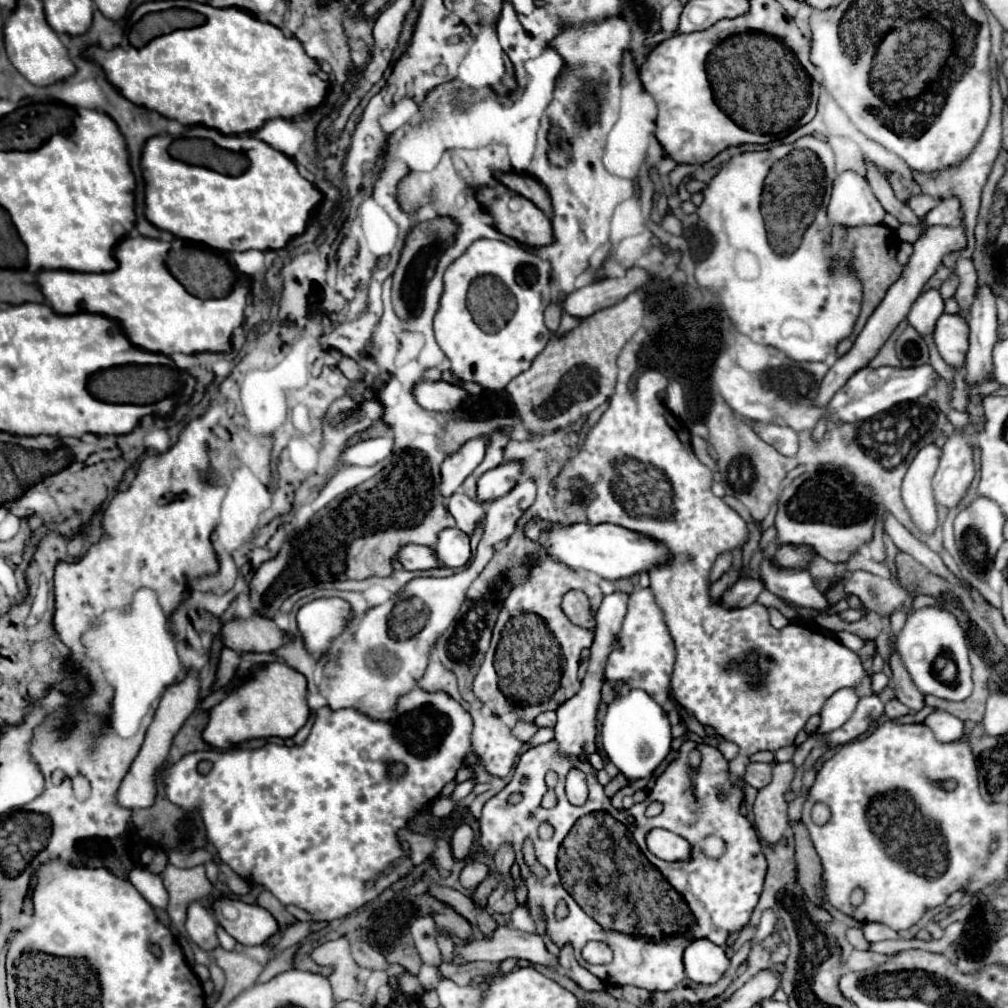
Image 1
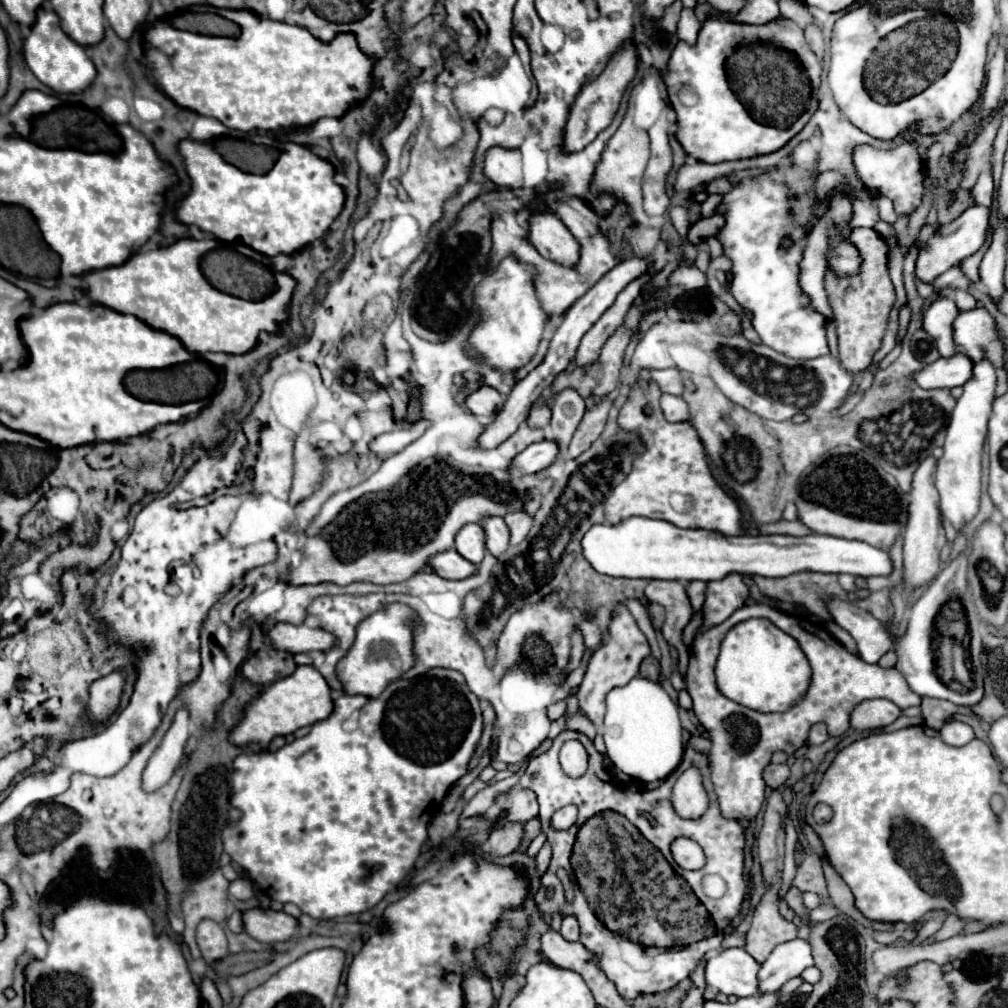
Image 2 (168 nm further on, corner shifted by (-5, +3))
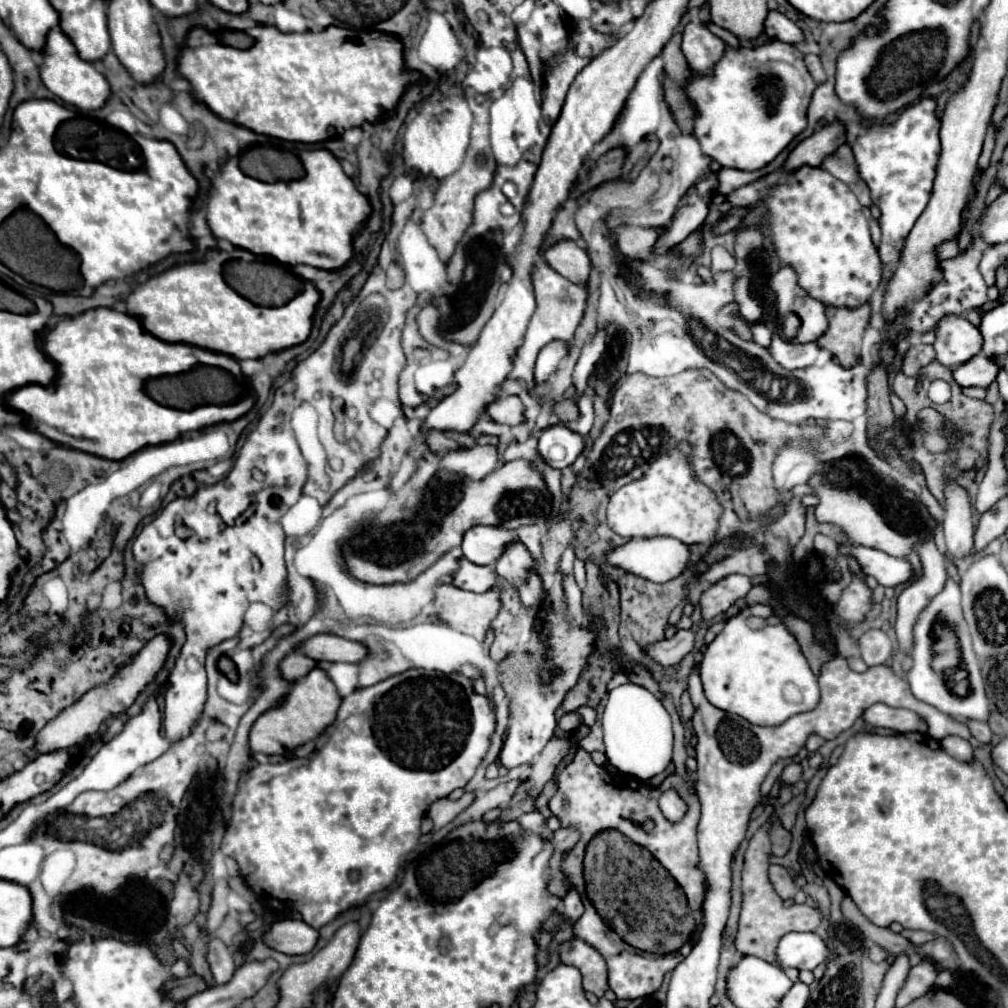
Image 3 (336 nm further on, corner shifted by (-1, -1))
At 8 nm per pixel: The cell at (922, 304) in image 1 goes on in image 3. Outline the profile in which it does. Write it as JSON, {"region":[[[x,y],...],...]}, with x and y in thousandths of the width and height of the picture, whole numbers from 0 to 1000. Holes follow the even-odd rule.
{"region":[[[937,315],[929,325],[929,357],[940,365],[954,363],[974,347],[974,331],[958,315]]]}

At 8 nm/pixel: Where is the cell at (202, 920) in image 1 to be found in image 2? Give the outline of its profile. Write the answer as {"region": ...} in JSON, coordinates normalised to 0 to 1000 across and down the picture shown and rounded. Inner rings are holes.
{"region":[[[200,913],[194,921],[194,935],[204,952],[218,952],[226,946],[222,921],[212,913]]]}

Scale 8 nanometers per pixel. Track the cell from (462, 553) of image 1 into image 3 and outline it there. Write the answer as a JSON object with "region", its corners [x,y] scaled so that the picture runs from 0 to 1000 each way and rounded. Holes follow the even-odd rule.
{"region":[[[470,522],[460,530],[458,548],[470,560],[490,560],[504,540],[510,538],[510,530],[496,522]]]}

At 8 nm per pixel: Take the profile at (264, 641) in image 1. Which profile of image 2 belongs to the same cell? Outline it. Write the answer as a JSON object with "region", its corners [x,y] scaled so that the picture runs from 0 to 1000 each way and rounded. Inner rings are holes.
{"region":[[[286,617],[272,619],[266,625],[264,635],[272,645],[282,645],[288,649],[308,647],[308,645],[321,647],[331,639],[331,631],[317,623],[308,623],[304,619],[286,619]]]}

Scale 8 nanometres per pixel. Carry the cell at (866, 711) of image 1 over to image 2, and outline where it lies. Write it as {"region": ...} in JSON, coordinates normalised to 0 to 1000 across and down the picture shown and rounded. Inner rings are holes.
{"region":[[[857,694],[843,708],[847,724],[867,724],[885,718],[893,710],[893,702],[883,694]]]}

